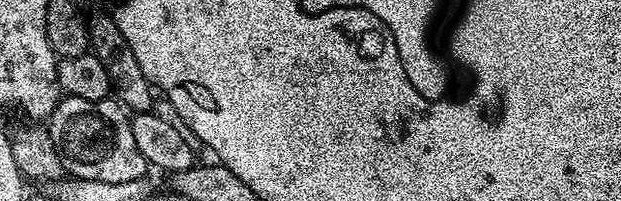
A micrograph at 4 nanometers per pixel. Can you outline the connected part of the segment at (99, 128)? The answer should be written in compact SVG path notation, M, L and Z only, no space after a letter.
M65 96L56 104L46 125L60 162L73 178L98 183L130 183L149 172L148 160L134 143L129 114L115 100L91 101Z

